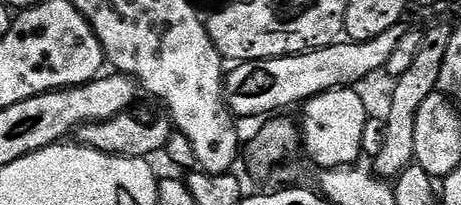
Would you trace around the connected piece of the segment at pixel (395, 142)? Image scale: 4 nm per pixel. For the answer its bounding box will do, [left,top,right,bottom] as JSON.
[371,60,443,180]

